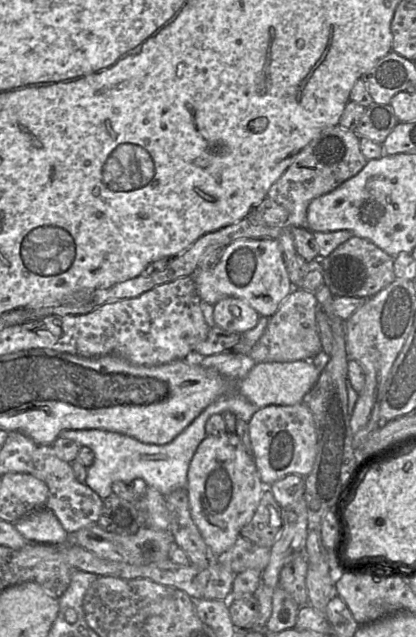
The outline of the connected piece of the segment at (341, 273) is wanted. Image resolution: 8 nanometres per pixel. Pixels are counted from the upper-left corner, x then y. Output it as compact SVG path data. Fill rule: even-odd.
M351 237L320 261L324 284L334 296L370 298L396 279L394 257L362 237Z

